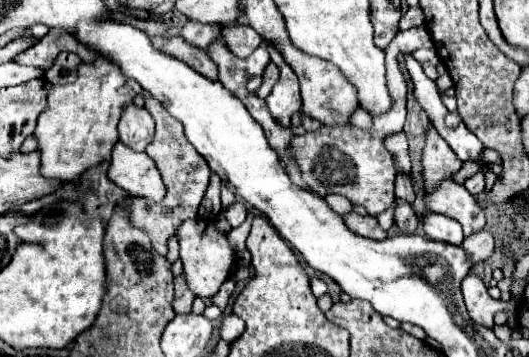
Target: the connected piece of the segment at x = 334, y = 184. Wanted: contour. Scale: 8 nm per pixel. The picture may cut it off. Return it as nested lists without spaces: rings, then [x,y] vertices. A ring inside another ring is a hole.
[[[416,26],[410,30],[402,30],[384,50],[386,54],[386,84],[388,94],[392,98],[392,108],[380,116],[372,116],[370,128],[356,128],[352,124],[346,126],[322,126],[316,132],[306,132],[302,136],[294,136],[288,144],[292,158],[296,160],[304,184],[316,192],[318,196],[342,194],[352,204],[364,206],[370,216],[378,216],[388,206],[394,204],[394,182],[396,168],[392,164],[392,156],[384,148],[384,138],[402,132],[406,118],[406,80],[398,66],[398,56],[406,50],[416,50],[418,46],[432,46],[430,34],[426,26]]]

